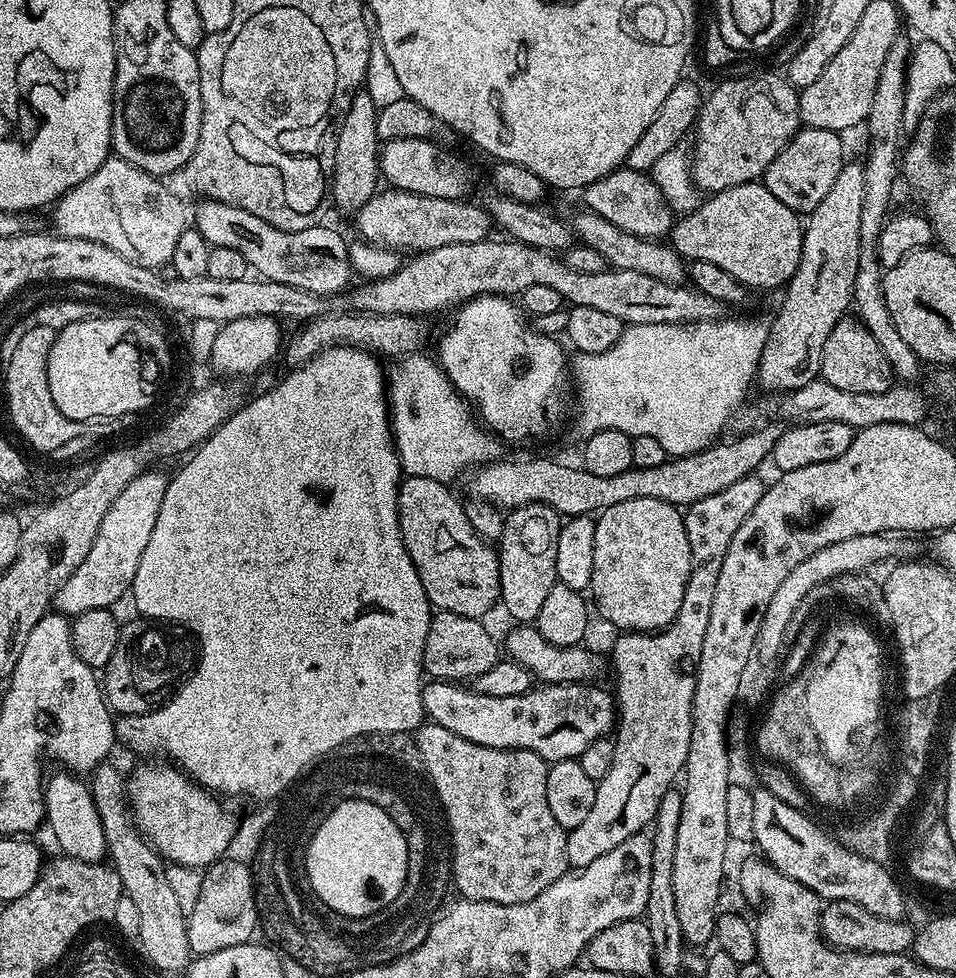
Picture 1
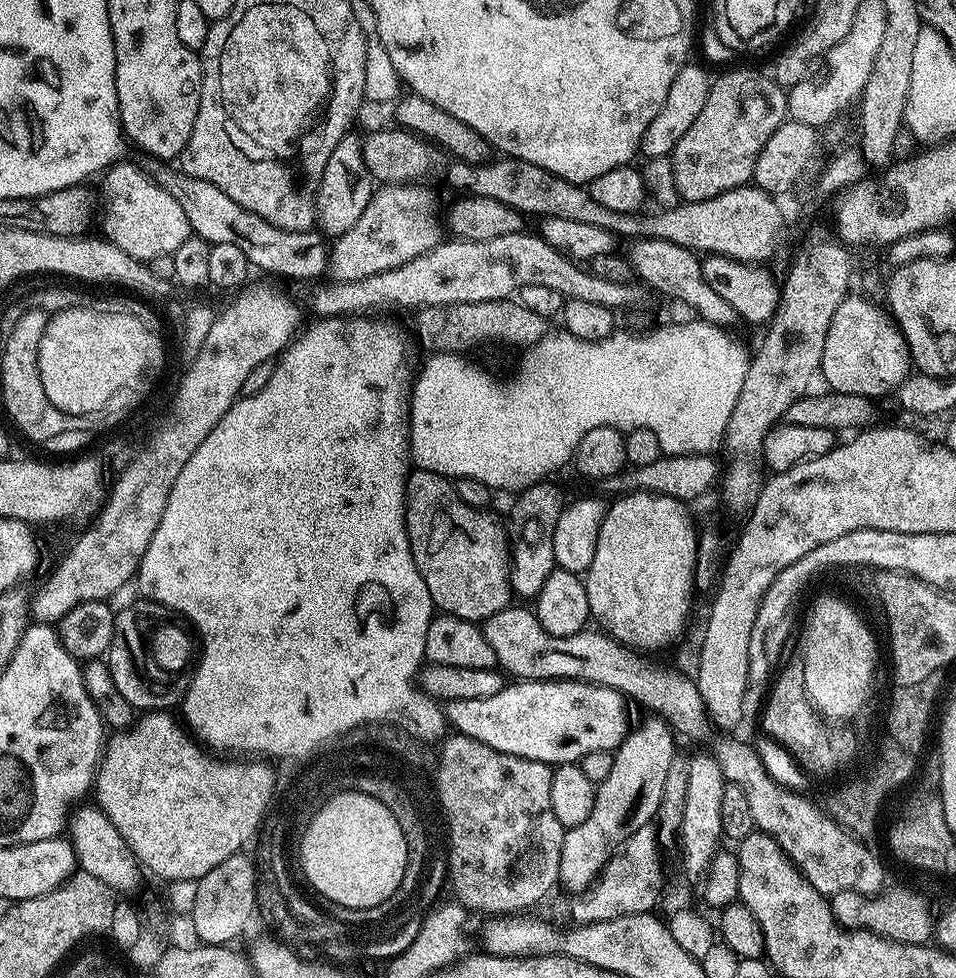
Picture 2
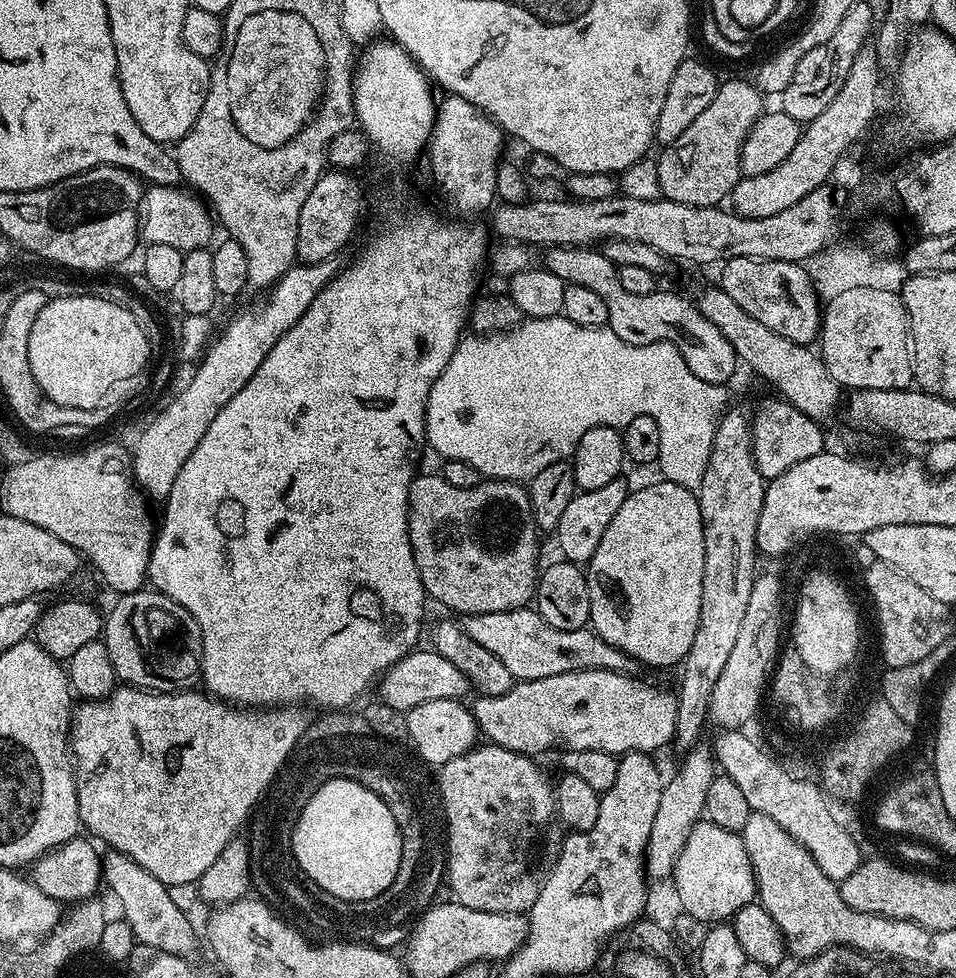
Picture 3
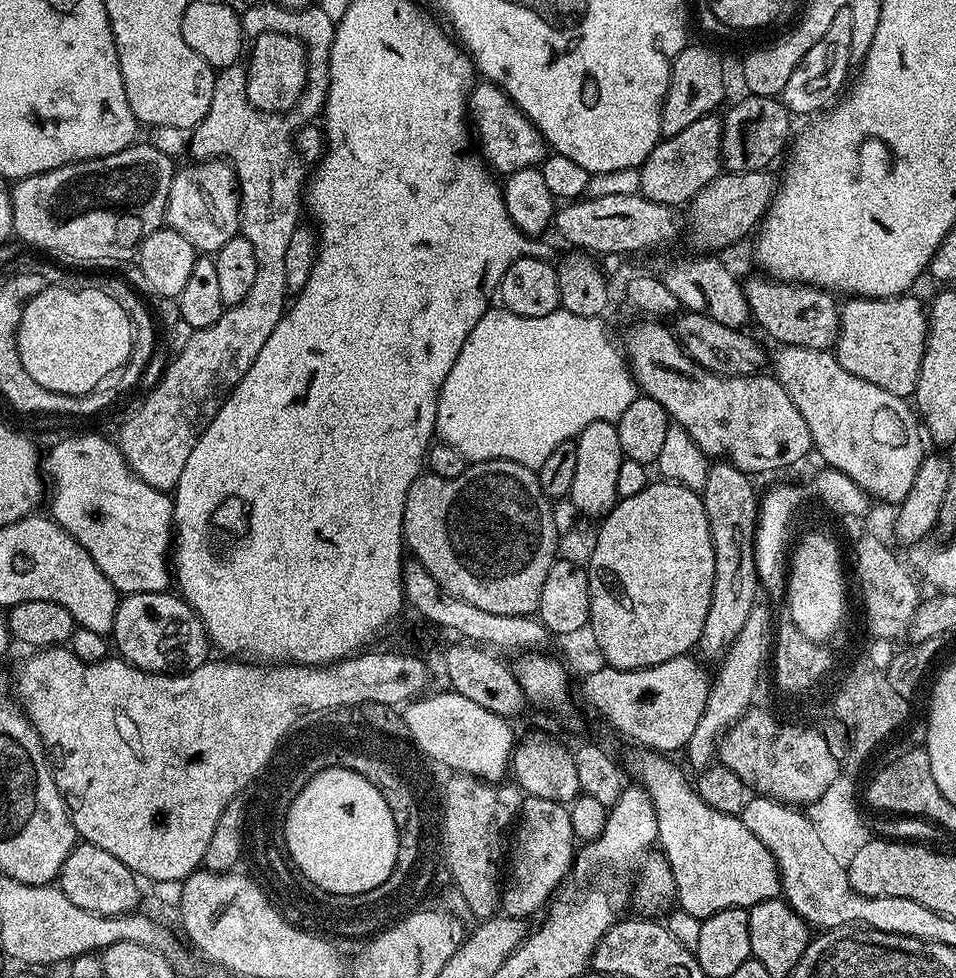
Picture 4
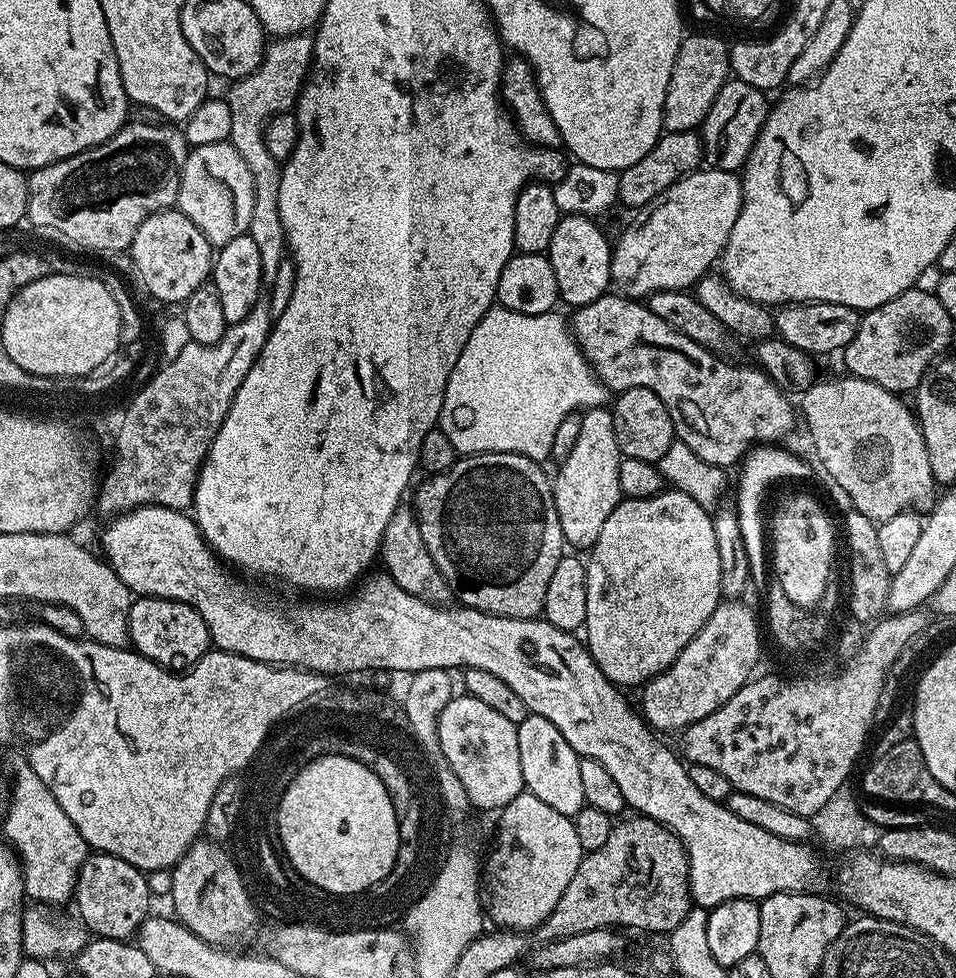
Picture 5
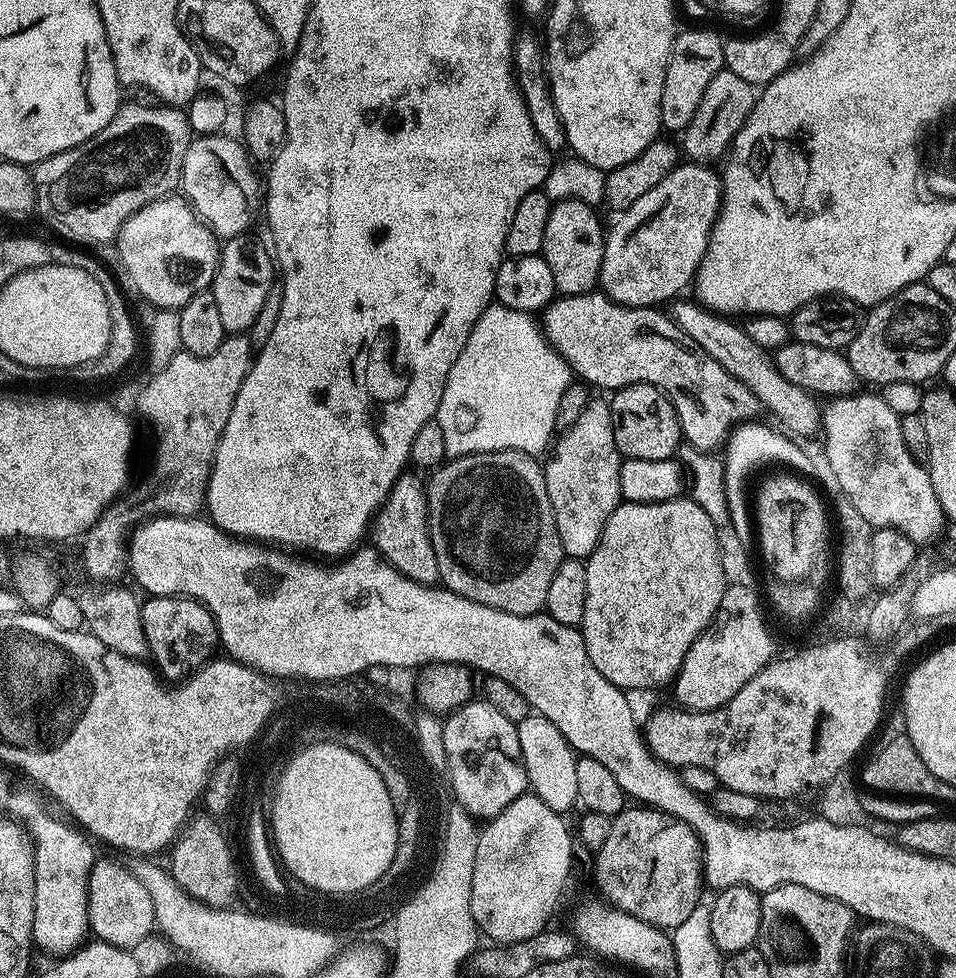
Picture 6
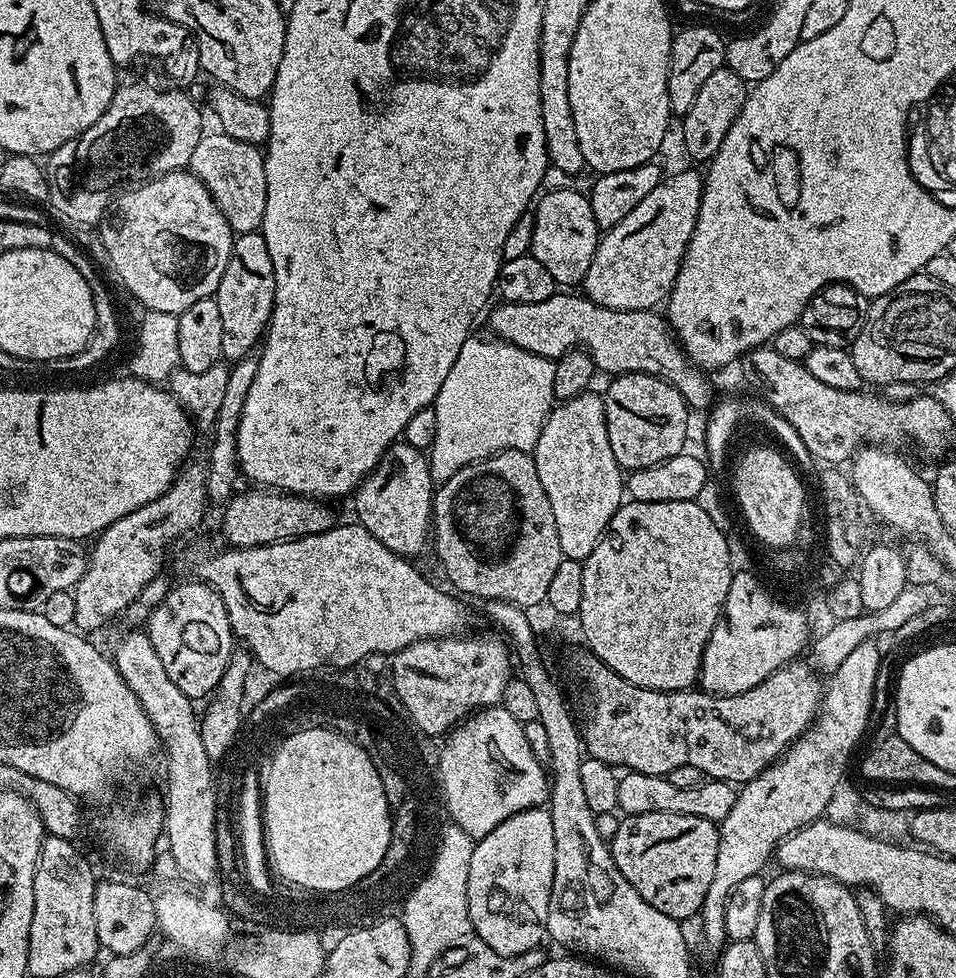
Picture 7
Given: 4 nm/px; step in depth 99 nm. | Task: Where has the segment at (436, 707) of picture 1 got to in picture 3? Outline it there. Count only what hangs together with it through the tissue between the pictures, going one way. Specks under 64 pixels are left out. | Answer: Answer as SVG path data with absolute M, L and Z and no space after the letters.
M578 670L570 674L554 674L550 678L538 678L537 680L522 680L513 683L512 689L508 692L497 692L495 694L484 694L479 697L477 704L471 705L472 716L476 719L477 729L489 736L487 738L493 745L504 747L506 750L525 754L534 752L548 752L551 748L564 748L565 753L577 752L578 750L606 750L613 754L626 752L647 752L656 754L659 748L664 748L673 743L672 735L678 718L677 693L667 692L664 688L655 688L644 680L635 680L635 675L627 672L615 672L614 670Z

